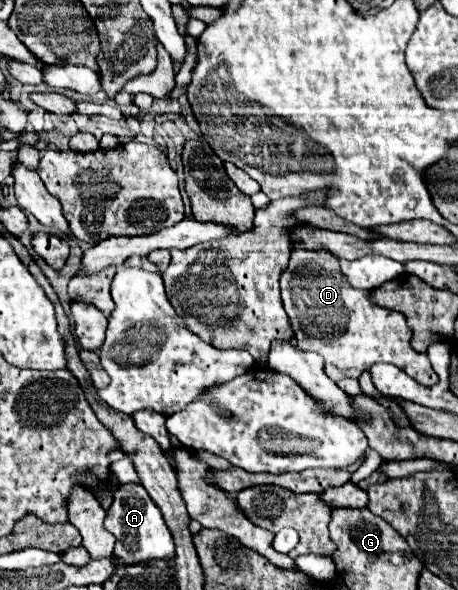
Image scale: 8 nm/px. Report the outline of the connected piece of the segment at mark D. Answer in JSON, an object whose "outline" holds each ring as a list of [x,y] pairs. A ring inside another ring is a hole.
{"outline":[[[291,246],[289,266],[283,270],[279,284],[295,344],[303,350],[321,354],[325,360],[325,374],[335,382],[341,378],[359,378],[375,362],[389,362],[423,386],[437,384],[439,378],[427,354],[415,352],[409,344],[411,330],[405,316],[371,302],[369,290],[349,286],[339,270],[339,258],[329,254],[329,250],[301,250],[301,246]],[[293,264],[307,266],[295,270]]]}

